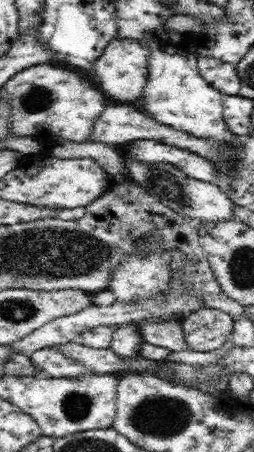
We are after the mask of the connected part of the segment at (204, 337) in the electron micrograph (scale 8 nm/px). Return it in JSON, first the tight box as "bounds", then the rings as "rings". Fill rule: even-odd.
{"bounds":[181,308,233,352],"rings":[[[213,308],[195,312],[181,322],[185,348],[190,352],[220,350],[233,332],[233,317]]]}

